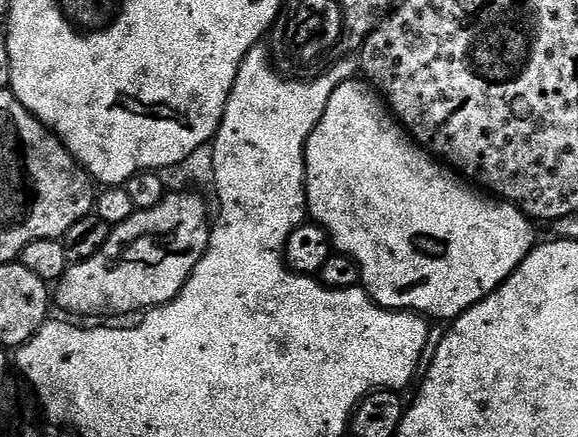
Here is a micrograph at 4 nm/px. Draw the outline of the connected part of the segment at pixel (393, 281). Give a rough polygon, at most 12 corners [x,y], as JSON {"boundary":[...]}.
{"boundary":[[362,78],[306,206],[381,308],[457,320],[536,247]]}

